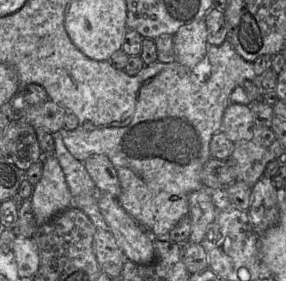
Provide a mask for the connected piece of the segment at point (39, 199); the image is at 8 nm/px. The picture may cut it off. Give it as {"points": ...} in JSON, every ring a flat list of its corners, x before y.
{"points":[[43,156,42,160,42,177,30,198,38,226,73,206,72,194,56,156]]}

